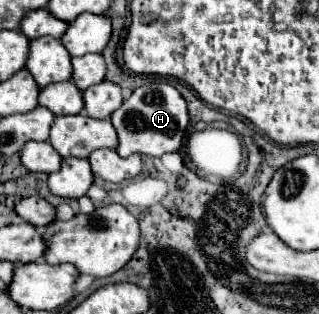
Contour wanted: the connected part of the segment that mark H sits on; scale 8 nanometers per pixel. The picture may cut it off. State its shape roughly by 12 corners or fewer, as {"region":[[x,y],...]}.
{"region":[[173,85],[137,87],[111,123],[117,153],[183,147],[189,115]]}

